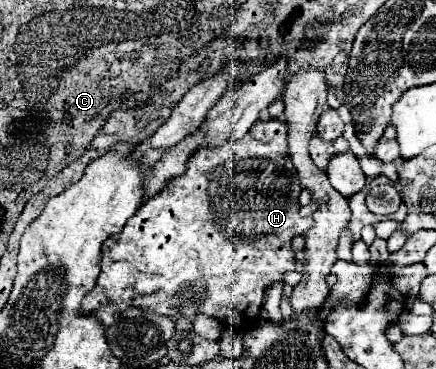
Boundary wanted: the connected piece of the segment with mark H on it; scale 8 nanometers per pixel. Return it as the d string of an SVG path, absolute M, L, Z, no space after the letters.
M257 120L249 134L241 140L225 140L223 144L215 146L215 148L199 148L195 154L189 156L187 160L187 172L183 172L181 176L171 178L165 188L155 194L153 198L149 198L147 202L141 204L141 208L137 210L137 214L133 214L133 218L129 218L129 222L123 226L123 230L119 234L113 234L105 246L103 246L103 262L101 262L101 274L97 278L95 288L85 296L85 300L81 302L81 310L85 310L87 314L101 308L101 304L109 304L115 302L119 306L119 310L123 310L123 304L135 304L139 308L151 308L157 310L163 316L175 318L177 310L181 310L185 316L193 318L197 312L205 312L213 318L217 318L223 326L235 328L235 330L247 330L249 326L253 326L259 316L261 310L261 300L265 290L273 284L283 280L283 274L289 270L295 270L295 254L291 250L291 238L297 234L303 234L305 228L309 228L307 220L299 216L299 192L301 192L301 184L297 178L297 170L291 164L291 156L287 150L287 126L285 122L277 122L277 120L267 120L261 122Z

